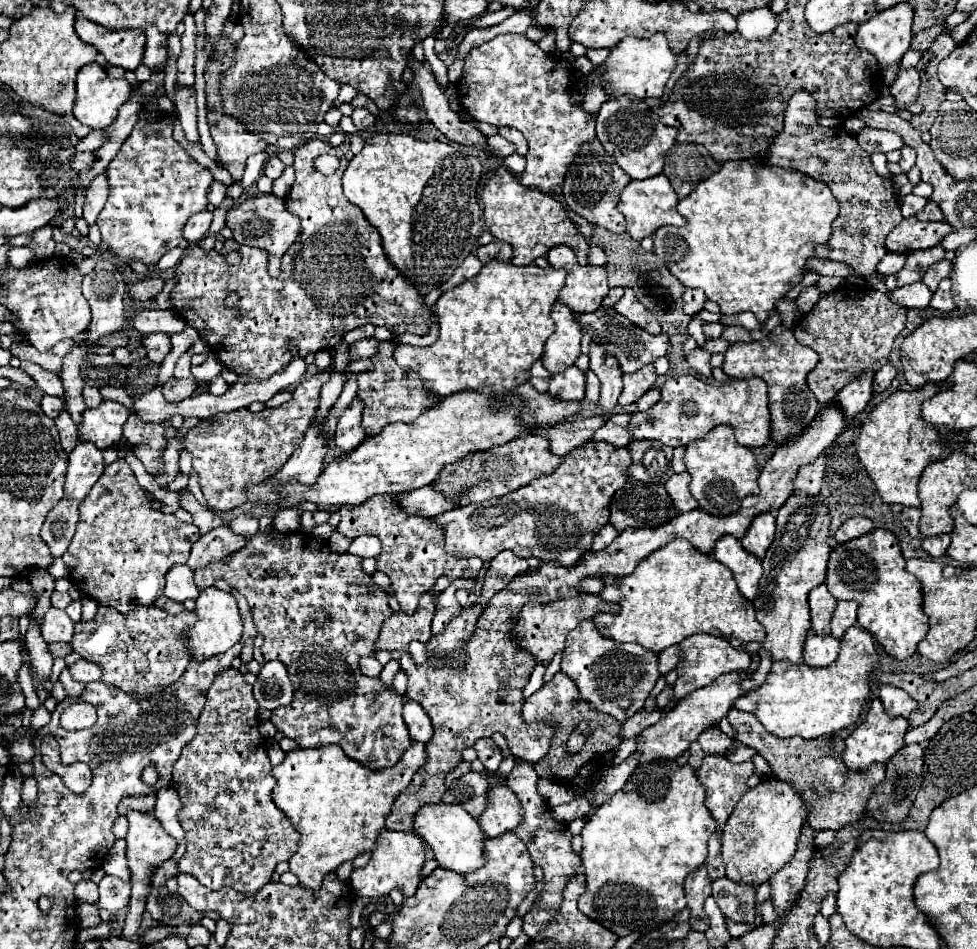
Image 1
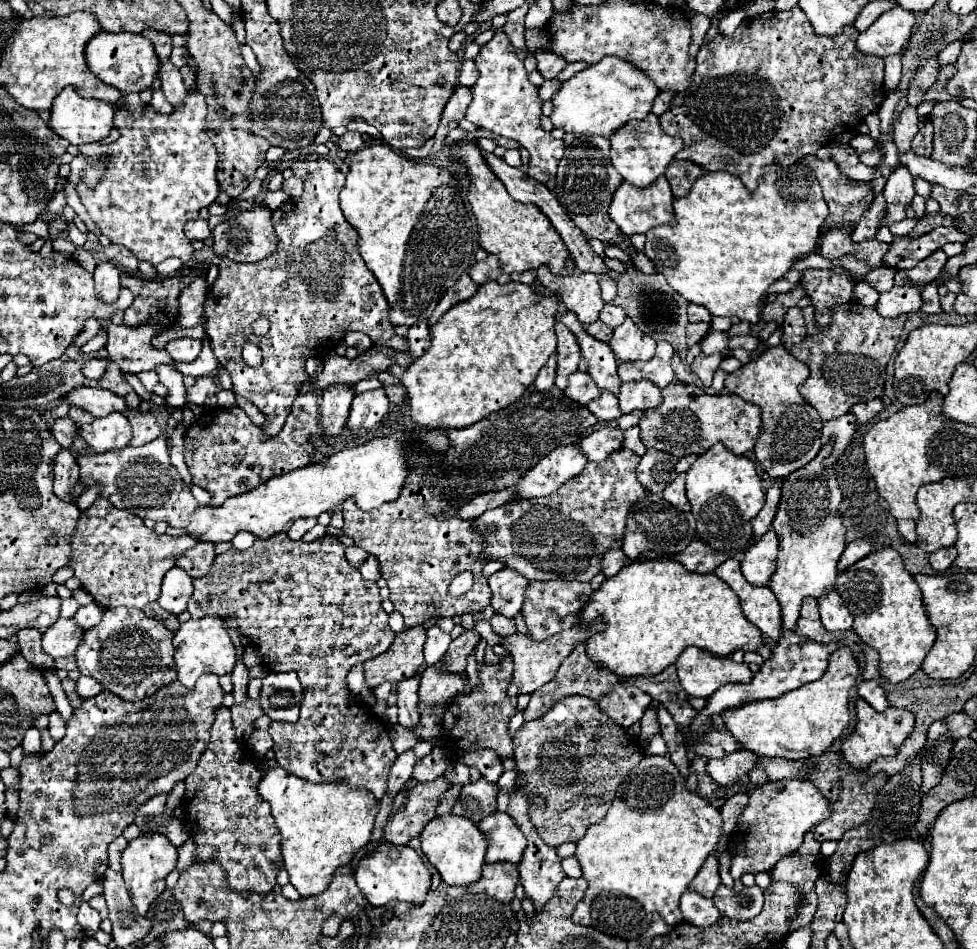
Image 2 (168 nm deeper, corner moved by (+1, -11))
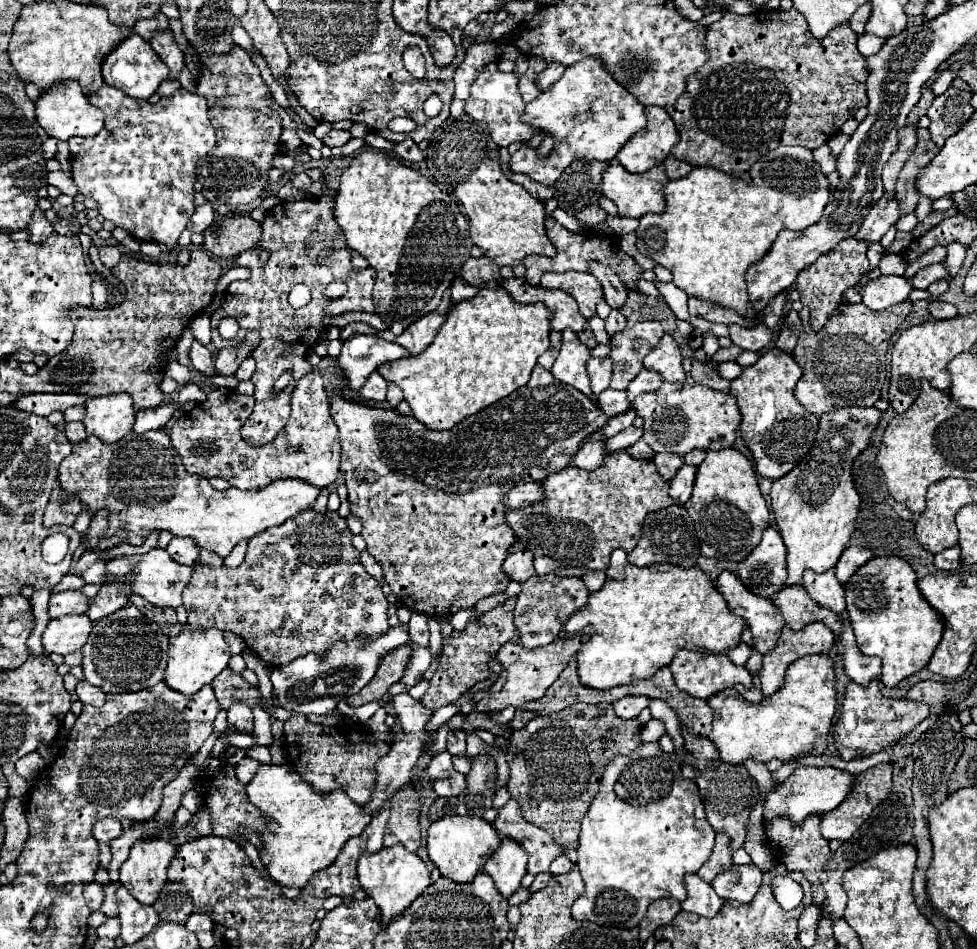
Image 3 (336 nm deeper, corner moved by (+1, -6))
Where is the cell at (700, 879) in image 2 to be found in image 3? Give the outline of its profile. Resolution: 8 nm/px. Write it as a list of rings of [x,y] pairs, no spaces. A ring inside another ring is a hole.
[[[717,833],[715,837],[715,847],[713,853],[709,855],[709,861],[705,861],[705,865],[697,871],[697,875],[701,879],[705,879],[707,883],[711,883],[719,873],[723,873],[725,869],[731,867],[731,853],[729,853],[729,837],[723,833]]]

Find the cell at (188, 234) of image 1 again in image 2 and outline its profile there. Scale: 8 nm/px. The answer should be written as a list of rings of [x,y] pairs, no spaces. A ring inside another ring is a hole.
[[[197,218],[197,220],[189,220],[185,224],[185,236],[189,240],[205,240],[211,236],[211,228],[209,222],[205,218]]]

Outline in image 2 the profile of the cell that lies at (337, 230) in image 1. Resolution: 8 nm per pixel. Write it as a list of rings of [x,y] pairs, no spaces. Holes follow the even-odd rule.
[[[297,160],[291,164],[291,170],[297,178],[303,180],[305,192],[299,198],[285,200],[277,210],[273,210],[271,222],[277,234],[277,250],[257,264],[239,264],[229,258],[221,258],[219,278],[213,284],[211,292],[205,300],[205,324],[207,336],[211,338],[213,354],[219,364],[231,374],[233,392],[255,402],[257,408],[265,414],[265,424],[261,426],[263,436],[273,438],[281,432],[287,408],[293,406],[293,400],[299,396],[305,374],[307,358],[321,358],[329,354],[341,336],[347,332],[363,332],[377,346],[387,346],[399,352],[407,352],[409,344],[403,336],[393,334],[393,324],[389,322],[389,304],[383,296],[379,282],[373,278],[373,272],[365,266],[363,258],[357,250],[357,232],[347,224],[341,208],[339,208],[339,192],[345,186],[345,174],[335,168],[335,164],[327,160]],[[265,316],[271,322],[271,330],[267,336],[257,338],[251,334],[251,324]],[[243,342],[253,342],[263,352],[263,364],[251,368],[241,358]]]

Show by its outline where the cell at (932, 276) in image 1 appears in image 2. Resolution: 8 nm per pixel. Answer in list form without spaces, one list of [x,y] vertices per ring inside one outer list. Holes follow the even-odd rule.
[[[929,282],[927,286],[923,286],[923,290],[921,290],[921,298],[923,298],[921,312],[925,312],[925,314],[939,314],[939,312],[941,312],[939,296],[937,296],[937,286],[935,286],[935,284]]]

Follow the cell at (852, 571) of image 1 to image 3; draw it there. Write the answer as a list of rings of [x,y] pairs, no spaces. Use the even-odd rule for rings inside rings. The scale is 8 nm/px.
[[[873,557],[845,583],[847,615],[861,653],[881,657],[881,681],[895,687],[905,677],[921,671],[943,635],[943,621],[917,589],[915,571],[901,557]]]

